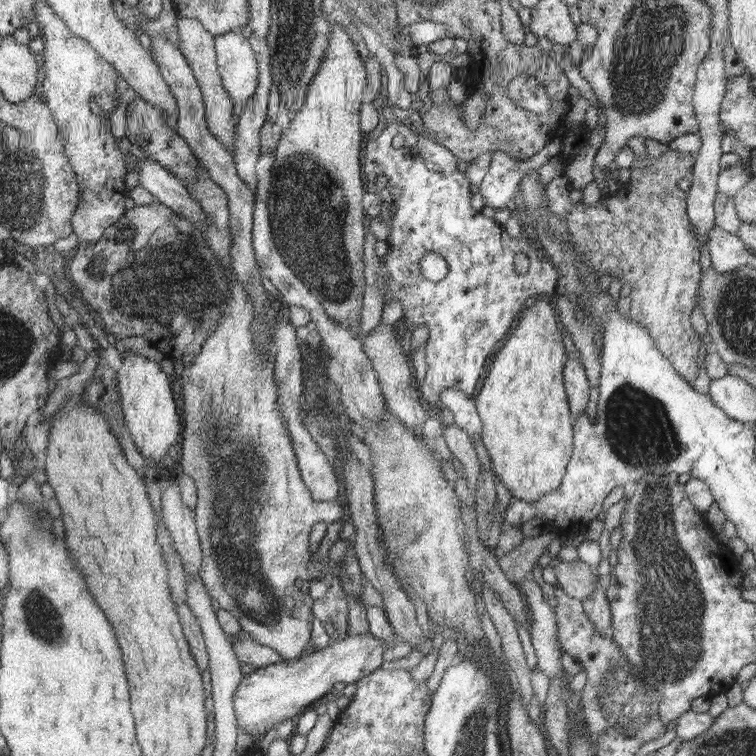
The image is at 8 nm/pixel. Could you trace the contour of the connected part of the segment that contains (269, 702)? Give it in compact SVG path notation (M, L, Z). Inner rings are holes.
M356 633L353 635L344 635L339 639L334 639L324 648L316 648L314 652L302 655L302 658L292 659L290 661L282 661L266 667L246 669L242 682L238 684L236 692L234 692L234 712L236 713L237 727L244 729L246 733L256 738L258 733L266 733L276 724L288 718L301 714L306 707L313 703L314 700L322 698L324 694L328 694L338 682L344 684L352 684L357 680L368 676L371 672L385 666L384 652L392 646L388 646L386 640L375 637L370 633Z

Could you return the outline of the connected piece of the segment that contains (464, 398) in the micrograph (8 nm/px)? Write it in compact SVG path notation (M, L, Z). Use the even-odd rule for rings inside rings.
M446 388L441 392L441 399L438 402L441 408L446 407L454 414L453 423L470 436L474 445L474 440L481 438L483 428L474 398L456 388Z

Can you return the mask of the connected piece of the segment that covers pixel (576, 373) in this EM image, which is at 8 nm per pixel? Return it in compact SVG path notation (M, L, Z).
M573 353L566 360L565 385L566 392L569 393L570 408L574 413L581 415L590 402L588 396L591 384L585 373L585 366L573 356Z

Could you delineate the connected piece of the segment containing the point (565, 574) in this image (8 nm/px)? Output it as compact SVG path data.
M554 558L549 566L554 568L558 577L556 587L565 592L567 596L577 600L585 600L593 594L597 580L602 578L598 575L597 568L582 561L564 562Z

